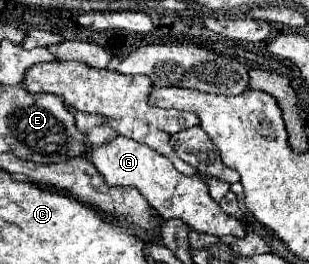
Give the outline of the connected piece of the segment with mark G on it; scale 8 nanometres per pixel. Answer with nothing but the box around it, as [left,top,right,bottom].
[86,136,246,238]

